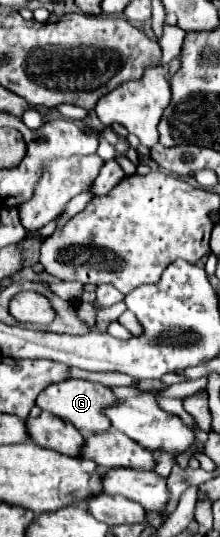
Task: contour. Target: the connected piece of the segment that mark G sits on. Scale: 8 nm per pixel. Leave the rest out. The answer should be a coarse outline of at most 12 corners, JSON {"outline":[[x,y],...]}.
{"outline":[[82,378],[54,382],[36,406],[82,434],[110,428],[110,388]]}

